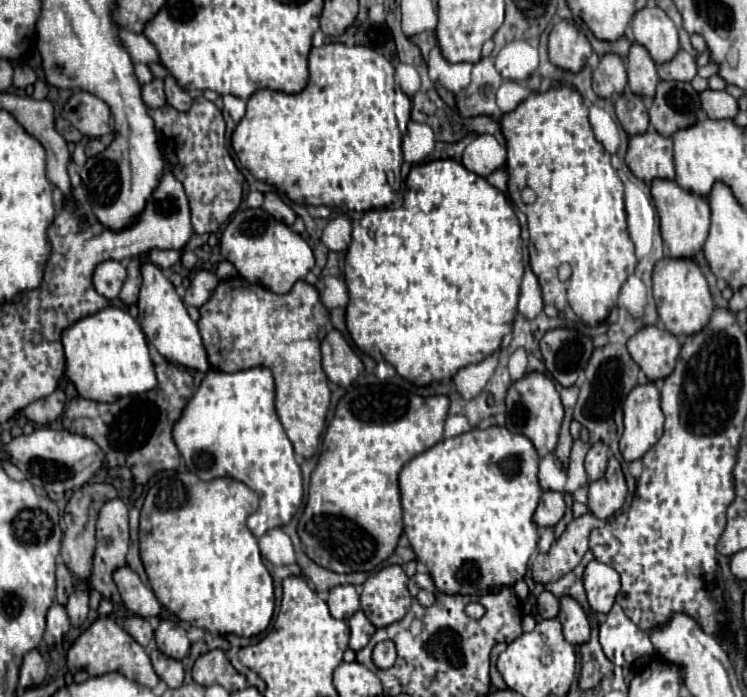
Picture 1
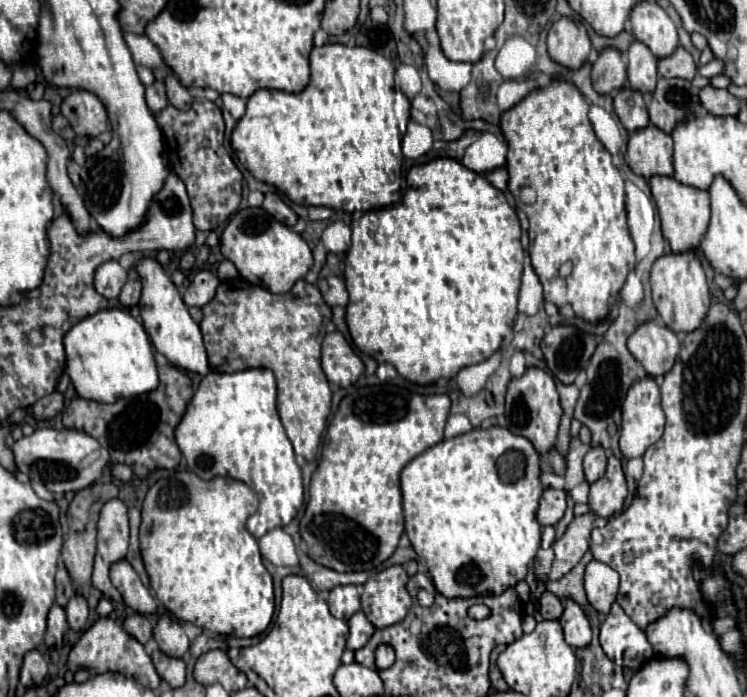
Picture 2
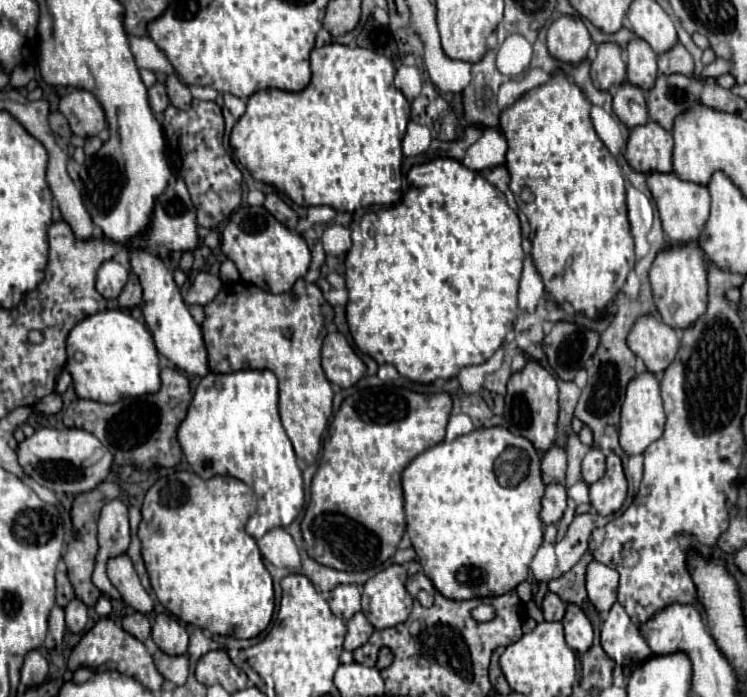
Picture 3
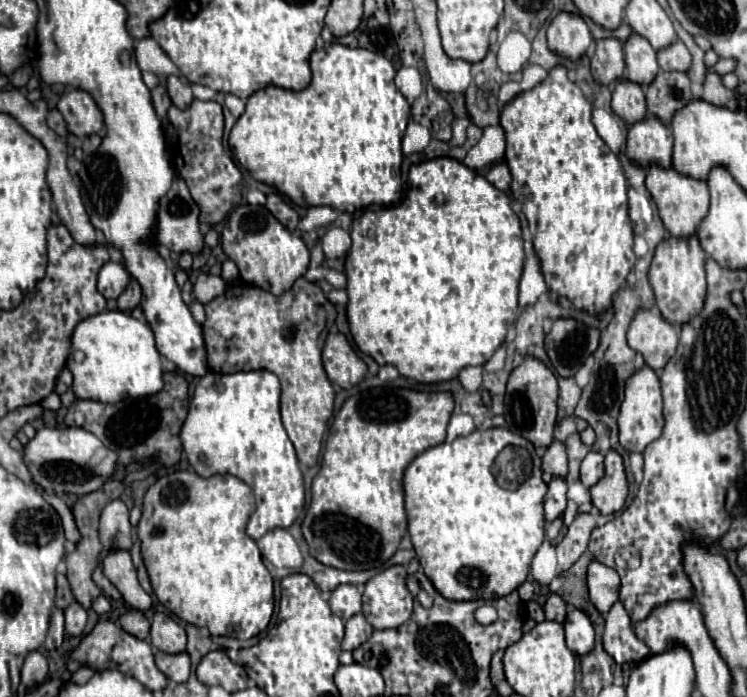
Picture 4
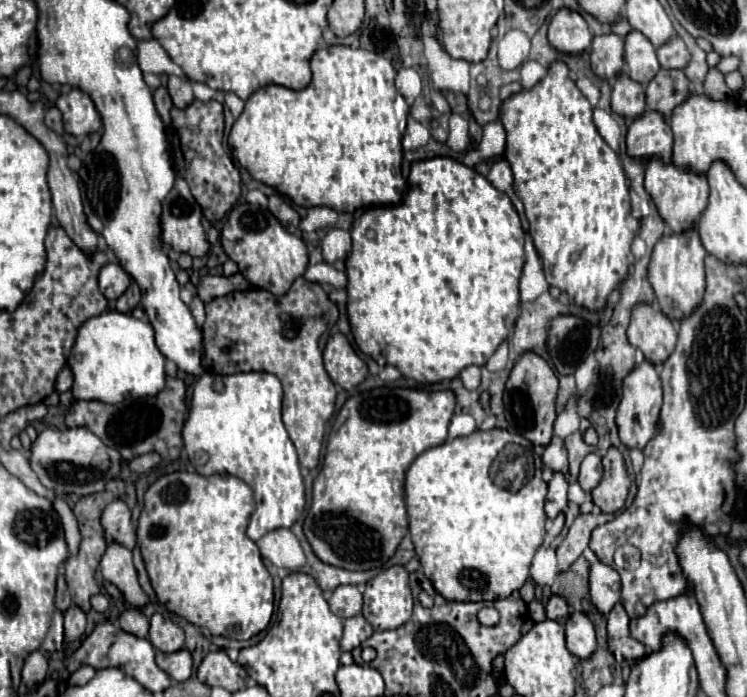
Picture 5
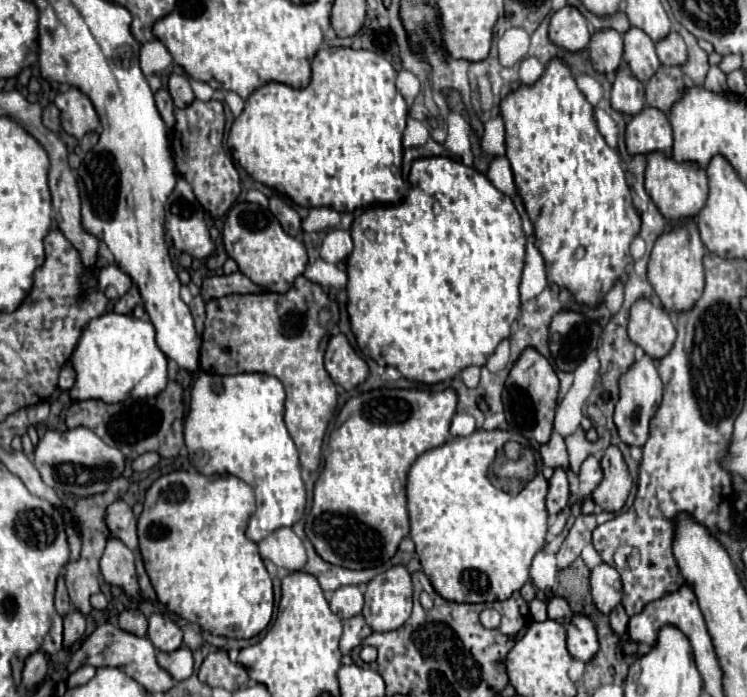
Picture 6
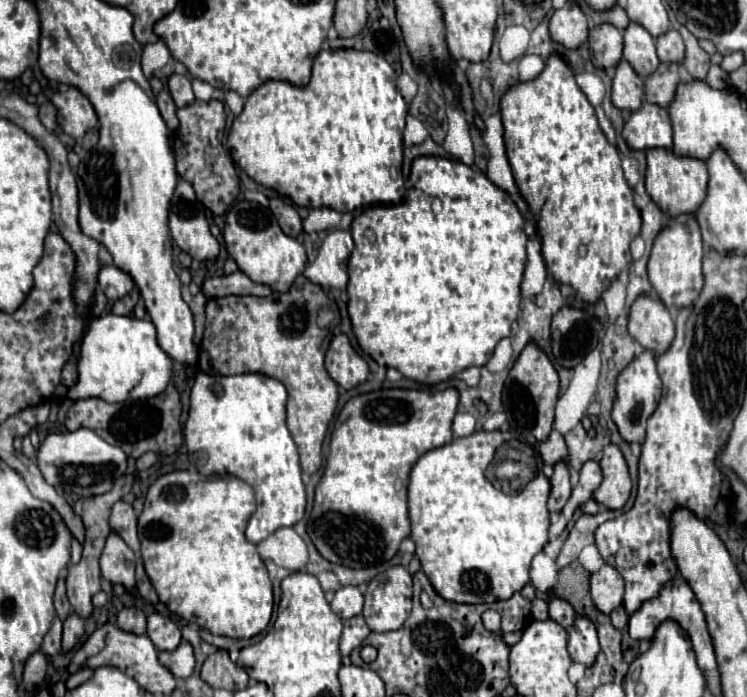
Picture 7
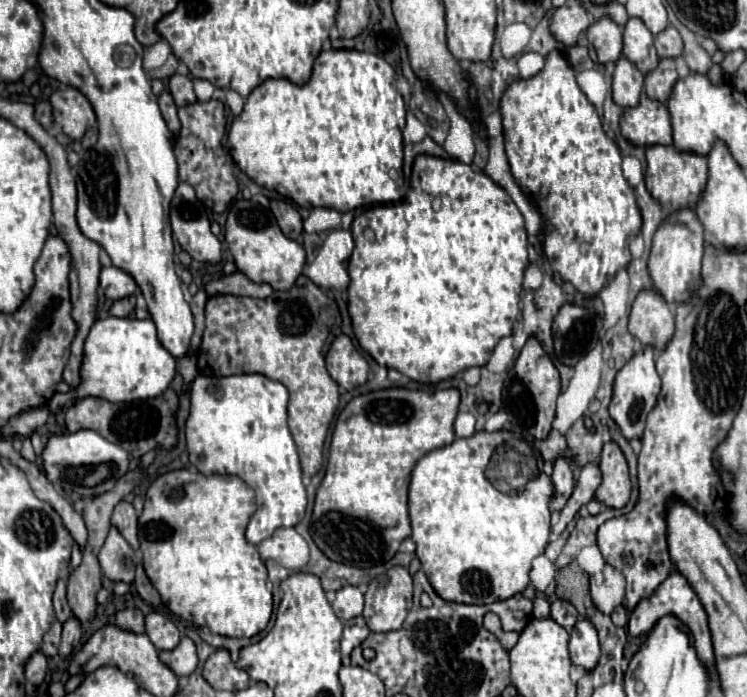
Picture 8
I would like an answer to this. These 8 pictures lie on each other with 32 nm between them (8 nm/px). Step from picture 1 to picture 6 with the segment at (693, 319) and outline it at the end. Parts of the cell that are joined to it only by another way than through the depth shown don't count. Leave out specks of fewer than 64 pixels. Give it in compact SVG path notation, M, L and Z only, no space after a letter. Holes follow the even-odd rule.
M692 220L682 222L678 228L662 234L656 240L648 262L648 280L664 310L674 314L692 310L692 306L696 304L696 298L700 298L700 294L704 292L704 266L702 266L704 254L706 254L706 248L700 242L696 222Z

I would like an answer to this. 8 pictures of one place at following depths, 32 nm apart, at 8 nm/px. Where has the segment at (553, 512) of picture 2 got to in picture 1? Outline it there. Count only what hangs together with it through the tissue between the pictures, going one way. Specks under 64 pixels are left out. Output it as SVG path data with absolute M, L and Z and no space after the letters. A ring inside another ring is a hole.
M546 492L540 498L540 504L534 514L534 522L538 528L554 528L564 516L566 504L562 492Z

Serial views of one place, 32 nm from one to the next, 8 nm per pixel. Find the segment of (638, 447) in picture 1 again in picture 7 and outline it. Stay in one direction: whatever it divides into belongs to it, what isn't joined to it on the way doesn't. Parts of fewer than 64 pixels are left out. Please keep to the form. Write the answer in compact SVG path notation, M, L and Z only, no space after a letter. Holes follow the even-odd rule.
M642 352L640 358L634 358L618 376L618 384L616 384L616 402L612 408L612 420L618 426L620 436L626 442L644 442L644 434L646 434L646 424L648 418L652 416L652 410L656 410L658 402L660 402L660 394L662 394L662 382L660 376L656 372L656 360L650 352Z

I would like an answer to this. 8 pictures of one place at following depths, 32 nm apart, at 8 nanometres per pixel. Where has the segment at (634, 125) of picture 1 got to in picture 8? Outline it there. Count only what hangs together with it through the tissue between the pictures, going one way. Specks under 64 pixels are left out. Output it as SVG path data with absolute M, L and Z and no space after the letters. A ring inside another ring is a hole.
M624 56L616 62L614 78L612 78L612 98L618 106L628 108L640 102L640 94L644 90L644 76L636 70L636 66Z

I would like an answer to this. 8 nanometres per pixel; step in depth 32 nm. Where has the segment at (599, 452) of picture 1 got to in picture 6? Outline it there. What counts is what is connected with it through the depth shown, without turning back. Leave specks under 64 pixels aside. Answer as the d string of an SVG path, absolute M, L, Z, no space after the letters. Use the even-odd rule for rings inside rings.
M588 456L584 462L582 462L582 468L580 468L580 494L582 496L590 496L592 490L600 484L602 480L602 470L600 470L600 460L596 456Z

